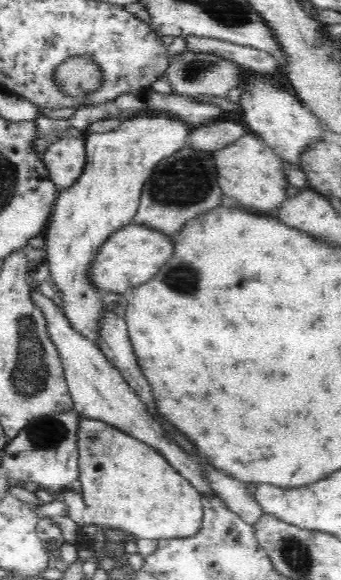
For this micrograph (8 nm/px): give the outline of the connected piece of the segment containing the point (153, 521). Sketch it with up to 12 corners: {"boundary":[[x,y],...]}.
{"boundary":[[80,417],[81,496],[136,541],[196,533],[200,492],[150,444]]}

